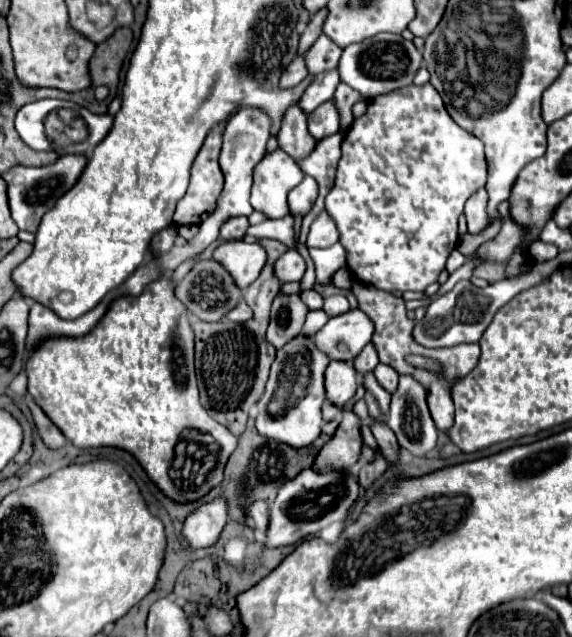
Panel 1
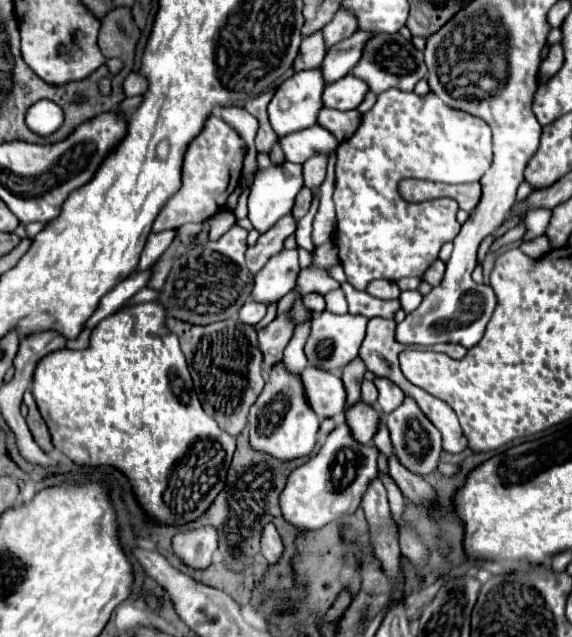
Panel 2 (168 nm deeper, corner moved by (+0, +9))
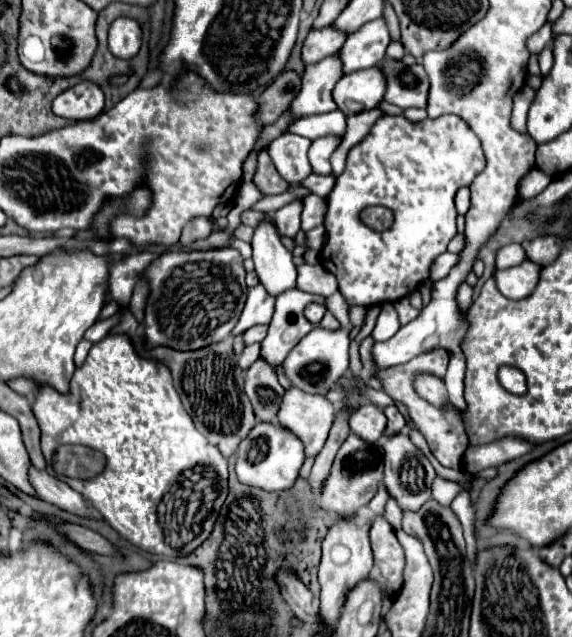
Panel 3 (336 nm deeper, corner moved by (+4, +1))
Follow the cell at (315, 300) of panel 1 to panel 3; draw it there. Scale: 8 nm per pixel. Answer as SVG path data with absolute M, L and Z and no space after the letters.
M310 304L310 306L306 306L304 316L306 316L312 324L320 324L320 320L322 320L324 312L326 312L326 308L324 308L322 304Z

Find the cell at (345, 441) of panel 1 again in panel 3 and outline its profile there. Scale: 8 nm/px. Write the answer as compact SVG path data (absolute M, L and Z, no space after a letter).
M362 404L352 416L350 416L350 430L360 436L362 440L374 444L382 432L386 430L386 416L380 406L376 404Z

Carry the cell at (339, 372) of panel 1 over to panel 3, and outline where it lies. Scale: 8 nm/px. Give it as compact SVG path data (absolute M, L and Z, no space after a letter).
M288 388L278 412L278 424L300 438L306 458L314 458L328 438L334 414L336 408L324 396Z

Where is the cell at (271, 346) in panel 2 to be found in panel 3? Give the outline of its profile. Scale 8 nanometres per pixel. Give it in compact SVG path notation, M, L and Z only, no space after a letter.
M256 360L246 370L244 392L248 394L254 406L254 414L260 422L276 422L276 414L284 396L284 388L278 384L274 370L264 360Z

